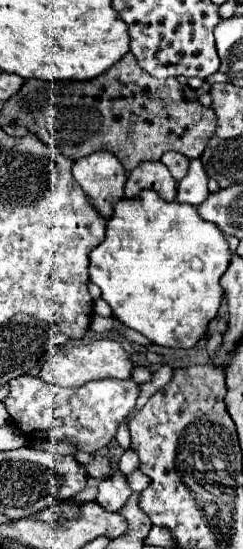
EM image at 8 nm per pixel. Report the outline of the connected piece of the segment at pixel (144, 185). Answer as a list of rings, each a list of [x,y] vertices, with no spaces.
[[[161,162],[141,164],[139,172],[131,172],[125,184],[125,198],[137,198],[141,190],[155,190],[165,202],[173,202],[177,194],[175,178],[165,172],[167,168]]]

